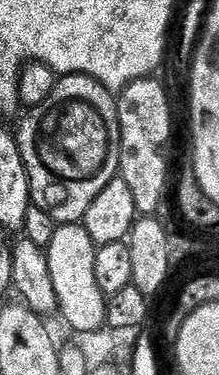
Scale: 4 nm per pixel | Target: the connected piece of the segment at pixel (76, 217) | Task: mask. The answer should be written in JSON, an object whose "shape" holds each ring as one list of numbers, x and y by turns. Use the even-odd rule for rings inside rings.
{"shape":[[62,76,57,81,52,92,48,98,40,105,36,105,32,110,27,111,27,116,23,118,22,125,16,128,16,135,19,144,20,154,23,155,24,166,27,167,28,182,30,183,30,198,33,207,40,210,48,210,48,214,52,214,52,218,58,225,63,224,76,224,85,221,88,214,88,206,92,206,92,202,96,202,96,197,100,195,100,190,104,190,104,186,108,186,108,182,112,182,119,175,120,169,118,167,118,144,115,137,112,135,112,128,109,123,106,123,102,130,104,130,104,148,112,147,112,152,106,158,104,166,96,166,108,174,100,174,96,180,82,180,84,184,80,186,80,192,76,188,68,188,72,186,70,180,66,178,66,190,60,186,60,182,56,182,48,172,44,172,44,168,40,168,40,162,36,158,34,148,44,148,48,138,62,138,60,132,64,128,70,130,74,126,66,126,70,124,70,120,62,120,68,112,70,106,92,106,94,108,101,108,103,110,113,109,116,104,116,96,111,89,105,88,99,82,94,80,91,76],[50,116,50,120,48,120],[64,124,64,126,62,126],[38,174,42,174,42,180,38,182]]}

